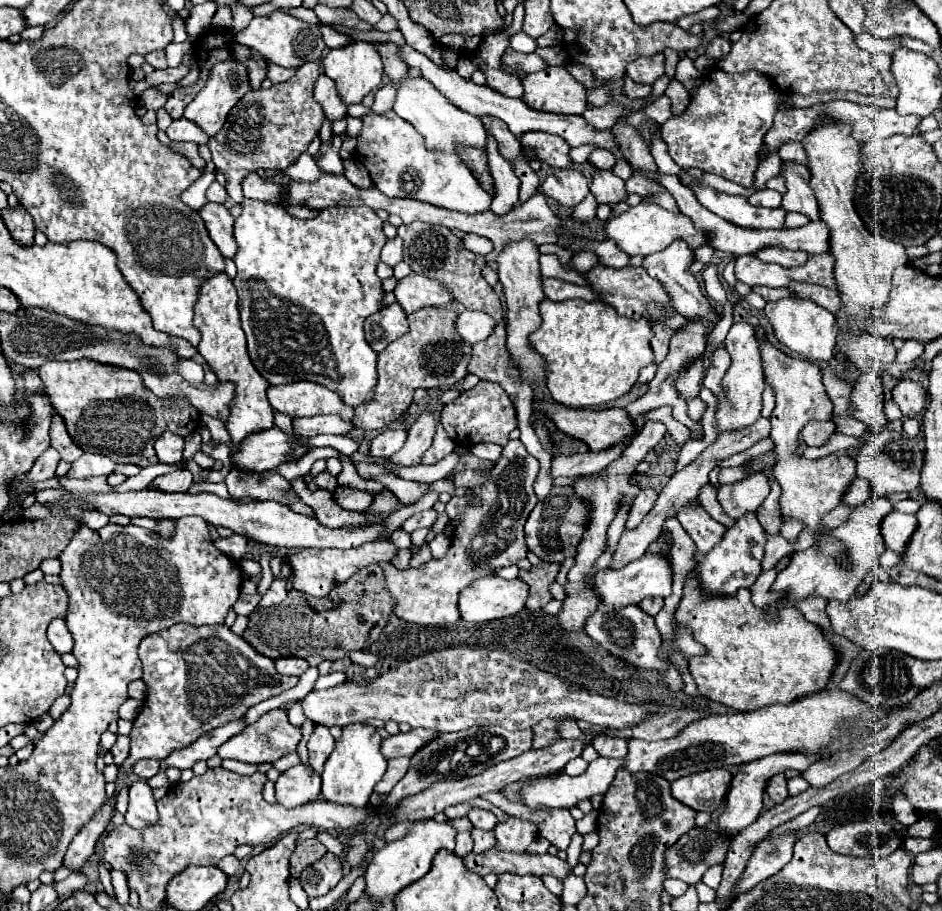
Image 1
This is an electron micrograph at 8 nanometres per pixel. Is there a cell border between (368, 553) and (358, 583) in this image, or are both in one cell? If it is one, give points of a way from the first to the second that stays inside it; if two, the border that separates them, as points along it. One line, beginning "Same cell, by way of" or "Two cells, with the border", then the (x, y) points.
Two cells, with the border (305, 593), (318, 597), (326, 596), (337, 584), (342, 584), (345, 580), (351, 578), (353, 574), (365, 568), (365, 566), (377, 563)

